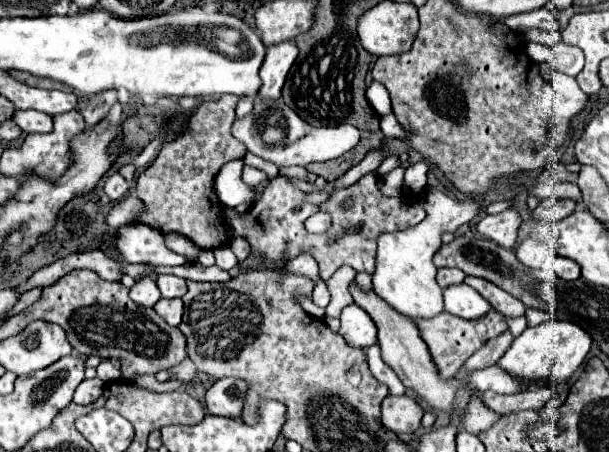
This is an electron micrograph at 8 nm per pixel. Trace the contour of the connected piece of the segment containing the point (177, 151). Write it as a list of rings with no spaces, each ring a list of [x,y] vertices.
[[[223,94],[219,100],[203,102],[191,114],[191,122],[185,134],[165,144],[157,160],[141,172],[137,178],[137,194],[147,206],[139,218],[141,224],[147,224],[163,234],[179,232],[205,250],[213,250],[227,240],[227,230],[217,218],[217,208],[221,204],[215,198],[213,180],[223,164],[235,158],[243,158],[247,152],[245,144],[231,136],[237,102],[239,96],[231,94]]]

